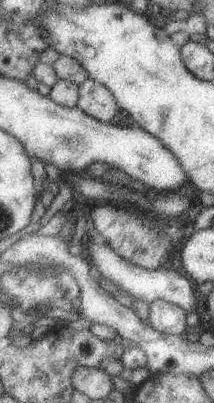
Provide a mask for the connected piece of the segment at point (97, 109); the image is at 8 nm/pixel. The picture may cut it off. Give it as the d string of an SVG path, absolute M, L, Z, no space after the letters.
M91 77L80 85L78 106L89 115L104 122L113 121L113 117L120 111L118 99L114 93L106 85Z

